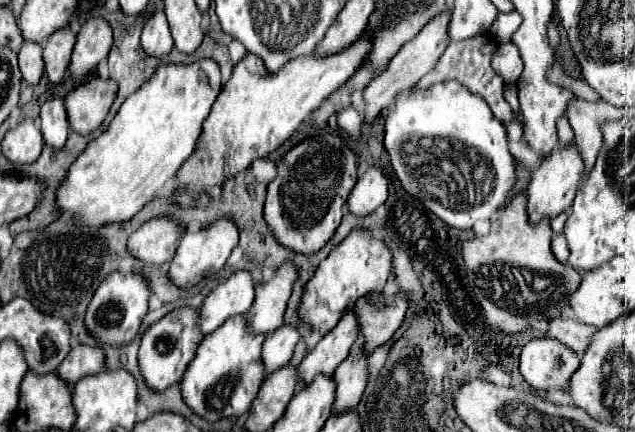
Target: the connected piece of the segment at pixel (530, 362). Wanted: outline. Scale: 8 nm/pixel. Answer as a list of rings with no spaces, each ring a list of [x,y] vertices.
[[[533,339],[521,351],[519,371],[525,377],[525,381],[537,391],[547,391],[549,387],[565,389],[567,381],[571,379],[575,369],[579,369],[579,357],[575,355],[575,351],[567,349],[563,343],[559,343],[555,339]]]

